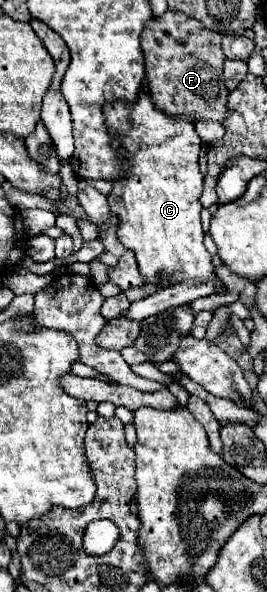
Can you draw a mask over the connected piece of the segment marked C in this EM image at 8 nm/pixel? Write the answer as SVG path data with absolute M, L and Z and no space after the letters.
M141 90L139 100L135 102L113 102L105 104L105 120L109 130L113 132L115 148L125 146L129 164L125 164L125 178L113 184L113 192L109 194L111 212L119 216L117 236L125 244L125 248L135 252L141 276L145 282L155 282L161 288L181 284L187 280L211 280L215 284L215 292L225 292L225 286L215 274L215 266L211 264L211 254L203 246L203 228L201 228L201 190L203 190L203 174L199 172L199 150L201 140L187 120L179 120L179 124L171 124L167 116L155 112L151 108L151 100L147 100L145 90Z

